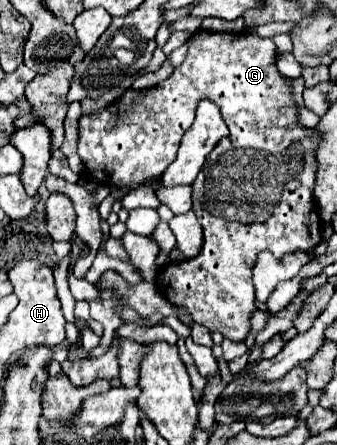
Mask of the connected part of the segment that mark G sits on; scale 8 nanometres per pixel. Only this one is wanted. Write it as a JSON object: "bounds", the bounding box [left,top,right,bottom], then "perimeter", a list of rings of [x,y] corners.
{"bounds":[79,31,321,341],"perimeter":[[[197,31],[189,41],[185,61],[165,83],[145,91],[127,89],[115,103],[91,117],[83,115],[79,121],[79,155],[89,177],[101,185],[135,187],[151,177],[161,177],[175,160],[181,139],[191,127],[201,99],[209,99],[221,109],[229,135],[215,145],[193,183],[193,211],[205,231],[203,249],[195,259],[163,267],[157,275],[157,287],[173,305],[185,307],[193,315],[195,323],[205,325],[211,331],[215,329],[233,341],[243,341],[251,327],[249,317],[255,311],[251,275],[257,251],[267,249],[281,257],[293,251],[311,251],[321,243],[321,219],[311,193],[317,173],[313,155],[317,147],[317,133],[315,129],[301,129],[297,109],[289,93],[291,81],[277,71],[275,57],[277,49],[271,39],[263,39],[253,33]]]}

